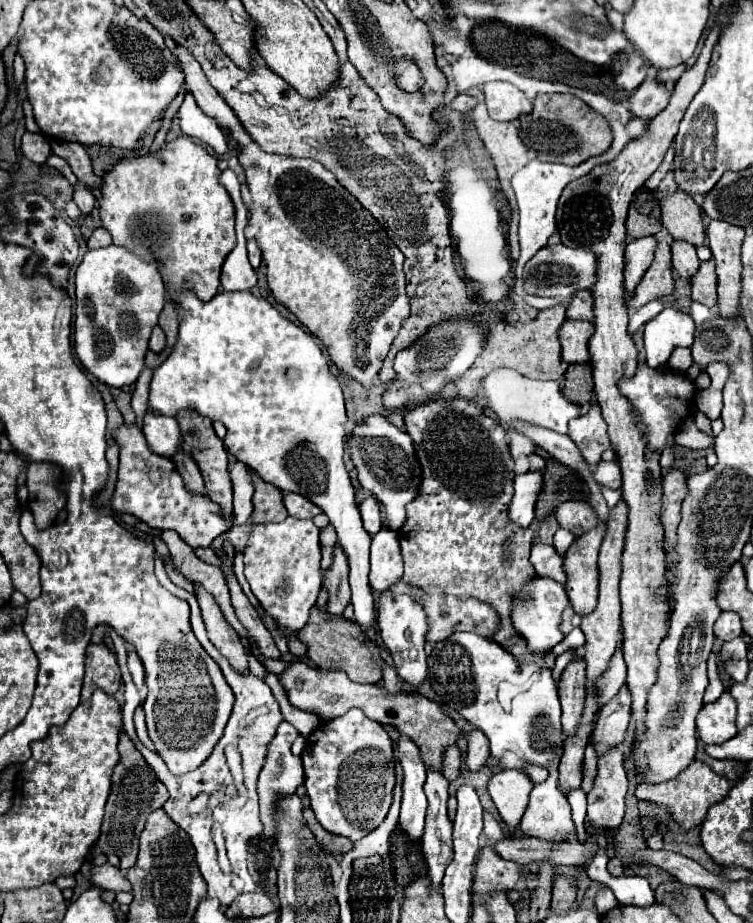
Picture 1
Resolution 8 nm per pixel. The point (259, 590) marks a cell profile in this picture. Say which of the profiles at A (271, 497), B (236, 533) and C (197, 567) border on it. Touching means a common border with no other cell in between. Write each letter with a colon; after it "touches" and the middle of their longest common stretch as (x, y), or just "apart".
A: touches (270, 521)
B: touches (248, 537)
C: apart

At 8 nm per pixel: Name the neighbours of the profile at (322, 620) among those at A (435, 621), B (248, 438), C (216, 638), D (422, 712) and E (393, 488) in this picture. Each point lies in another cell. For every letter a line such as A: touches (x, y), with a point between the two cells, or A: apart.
A: apart
B: touches (358, 626)
C: apart
D: touches (347, 676)
E: apart

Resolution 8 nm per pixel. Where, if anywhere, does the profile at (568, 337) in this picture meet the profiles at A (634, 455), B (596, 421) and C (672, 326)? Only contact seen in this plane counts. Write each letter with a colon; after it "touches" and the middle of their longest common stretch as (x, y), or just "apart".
A: touches (588, 342)
B: apart
C: apart

